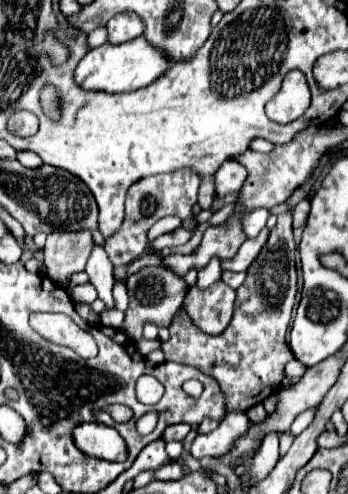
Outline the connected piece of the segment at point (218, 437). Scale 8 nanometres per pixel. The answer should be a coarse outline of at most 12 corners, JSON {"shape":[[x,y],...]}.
{"shape":[[245,412],[227,414],[219,428],[195,438],[191,456],[219,458],[249,430]]}

